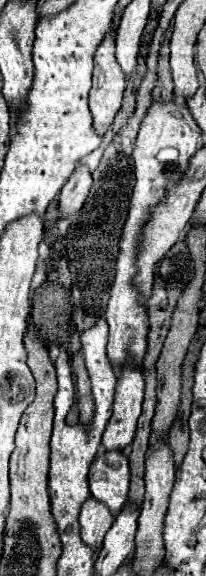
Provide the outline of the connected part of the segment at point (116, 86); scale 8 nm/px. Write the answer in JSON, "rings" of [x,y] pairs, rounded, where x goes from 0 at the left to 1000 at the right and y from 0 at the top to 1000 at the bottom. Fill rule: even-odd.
{"rings":[[[534,56],[456,97],[456,146],[427,170],[456,205],[456,226],[476,236],[505,236],[544,219],[544,208],[592,184],[602,153],[612,132],[573,118],[553,97],[553,56]]]}

